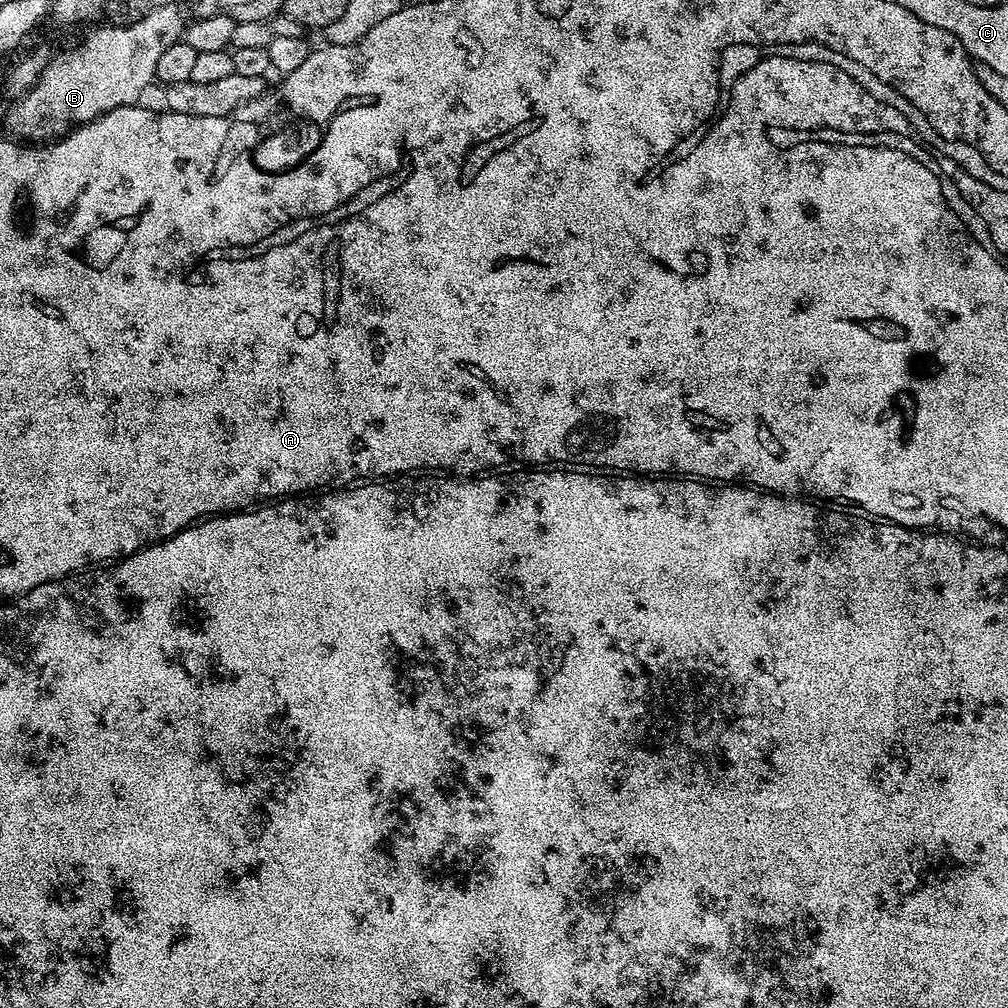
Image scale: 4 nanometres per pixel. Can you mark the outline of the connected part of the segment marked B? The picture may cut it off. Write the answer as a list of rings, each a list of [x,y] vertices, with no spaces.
[[[173,3],[121,28],[100,28],[73,52],[53,55],[42,70],[40,81],[9,110],[8,128],[13,132],[9,133],[24,142],[51,142],[110,110],[133,107],[148,83],[156,80],[162,53],[181,43],[186,19],[178,8]]]

